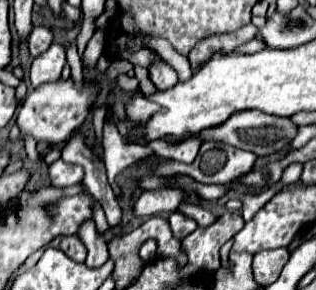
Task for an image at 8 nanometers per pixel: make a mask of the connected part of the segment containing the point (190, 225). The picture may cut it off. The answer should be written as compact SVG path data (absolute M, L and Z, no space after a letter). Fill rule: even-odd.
M172 212L172 214L168 216L168 222L170 222L172 234L174 234L178 240L186 238L188 234L192 234L192 232L196 230L196 222L194 222L192 218L186 218L182 212Z

